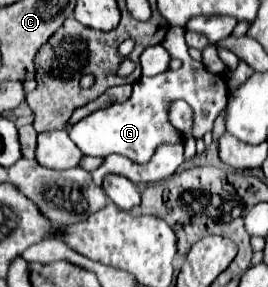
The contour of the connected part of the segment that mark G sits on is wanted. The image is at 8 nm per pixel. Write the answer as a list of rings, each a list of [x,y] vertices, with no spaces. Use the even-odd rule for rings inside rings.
[[[170,27],[162,41],[162,47],[170,53],[170,57],[182,61],[182,67],[178,71],[166,71],[166,73],[160,73],[154,77],[140,77],[140,81],[134,83],[134,91],[128,101],[98,109],[98,111],[90,113],[88,117],[84,117],[82,121],[78,121],[70,129],[70,139],[76,143],[76,147],[84,155],[102,157],[102,155],[118,153],[138,165],[146,165],[160,145],[176,145],[176,143],[184,141],[184,133],[170,135],[170,121],[168,121],[168,113],[166,113],[166,103],[180,99],[180,97],[186,97],[186,103],[194,111],[192,139],[198,141],[204,137],[204,133],[212,131],[214,119],[218,117],[218,103],[222,103],[222,109],[226,107],[228,85],[222,75],[208,71],[202,65],[202,61],[194,61],[188,55],[188,45],[184,43],[184,33],[186,33],[184,27]]]

